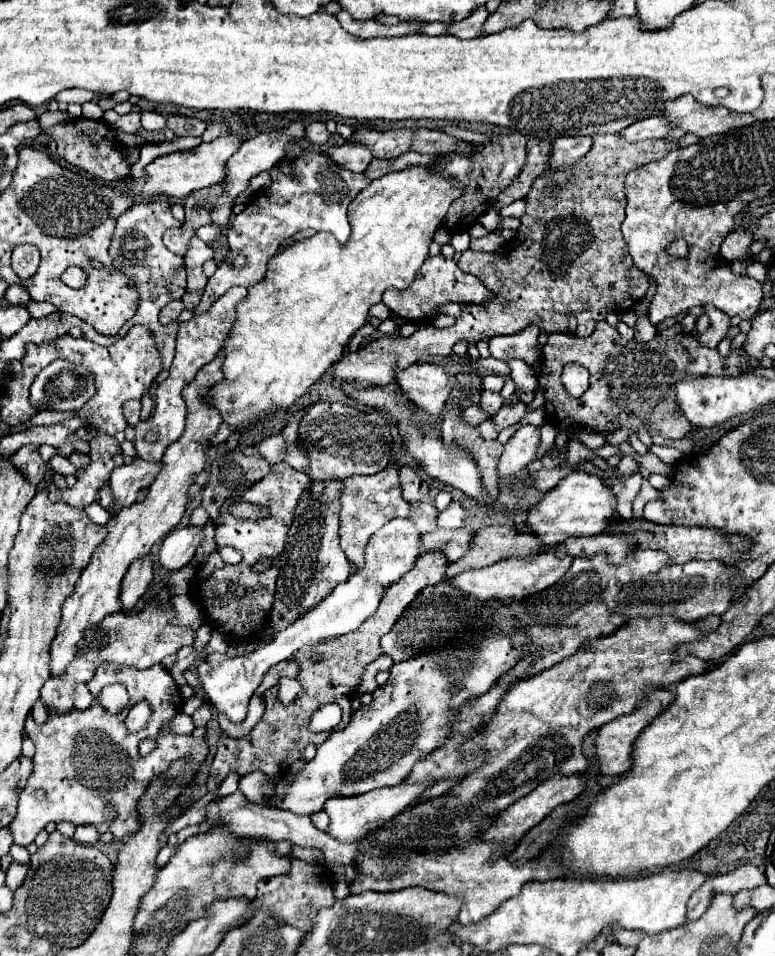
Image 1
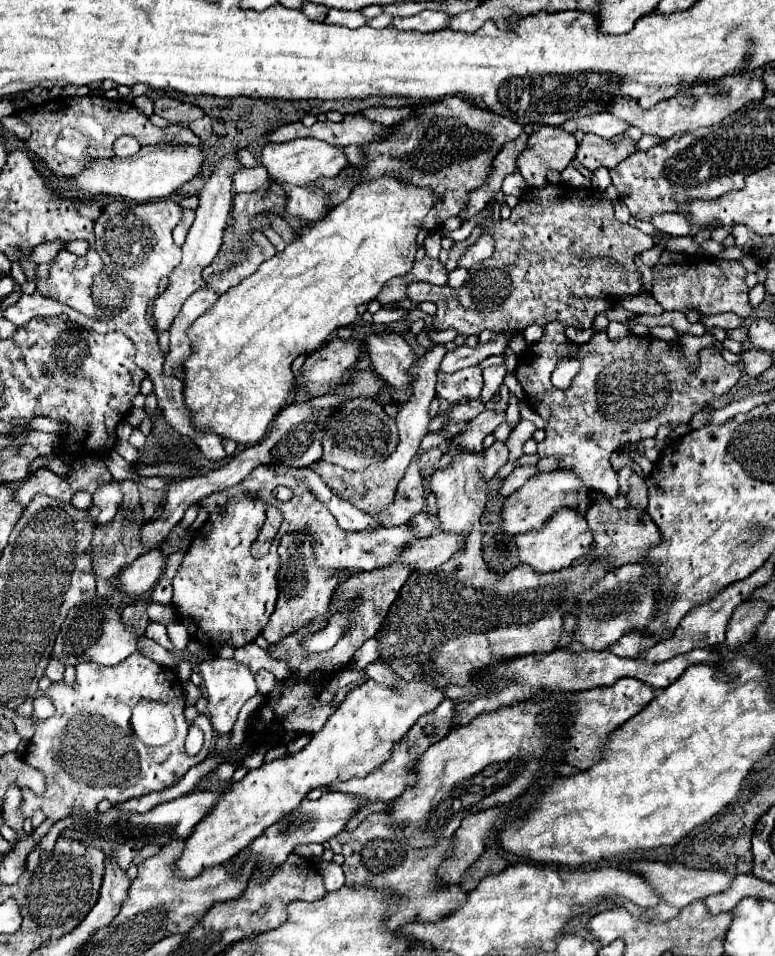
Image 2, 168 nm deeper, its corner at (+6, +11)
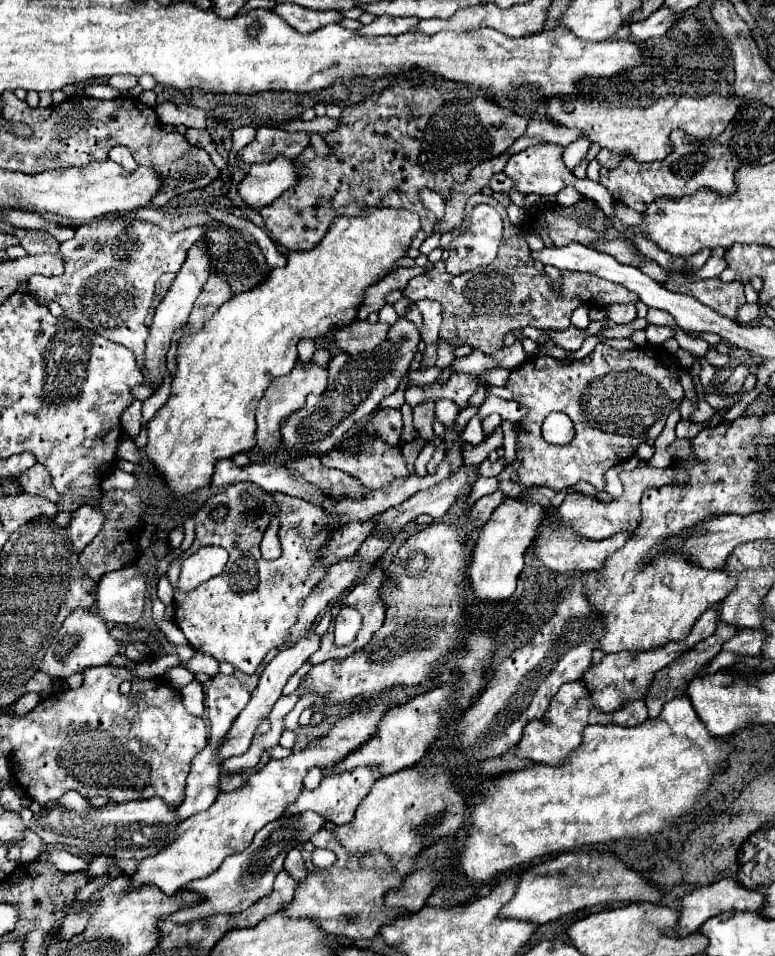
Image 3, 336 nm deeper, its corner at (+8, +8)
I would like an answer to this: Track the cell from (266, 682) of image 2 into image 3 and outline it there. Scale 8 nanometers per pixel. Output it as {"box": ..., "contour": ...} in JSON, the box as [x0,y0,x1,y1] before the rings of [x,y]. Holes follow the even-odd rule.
{"box":[221,628,321,762],"contour":[[[311,628],[305,638],[301,638],[295,646],[291,646],[291,648],[279,652],[279,654],[267,664],[265,672],[261,674],[261,680],[259,680],[257,690],[251,694],[251,700],[249,700],[249,704],[245,706],[245,710],[241,710],[241,714],[237,716],[237,722],[233,722],[233,730],[229,730],[229,738],[225,738],[225,746],[221,746],[221,762],[227,760],[227,758],[231,758],[231,756],[239,756],[239,754],[245,754],[245,752],[247,752],[247,748],[249,748],[249,744],[251,744],[251,738],[253,738],[253,734],[255,734],[255,728],[269,716],[273,704],[281,698],[281,690],[283,690],[283,686],[287,684],[287,680],[289,680],[289,678],[303,666],[303,662],[307,662],[309,656],[319,648],[319,640],[321,640],[321,638],[315,634],[315,628]]]}

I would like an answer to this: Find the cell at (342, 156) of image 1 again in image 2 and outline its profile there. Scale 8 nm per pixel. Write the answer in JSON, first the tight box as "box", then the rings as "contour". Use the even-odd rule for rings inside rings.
{"box":[261,139,347,185],"contour":[[[295,139],[287,143],[269,143],[261,151],[263,167],[269,171],[271,179],[285,181],[289,185],[307,185],[319,177],[335,177],[343,167],[347,167],[347,157],[341,147],[323,143],[319,139]]]}

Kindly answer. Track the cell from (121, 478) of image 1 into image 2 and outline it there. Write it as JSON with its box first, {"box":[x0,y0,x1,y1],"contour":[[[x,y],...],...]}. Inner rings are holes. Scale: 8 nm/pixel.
{"box":[89,479,123,523],"contour":[[[113,479],[109,483],[99,485],[99,489],[93,493],[93,505],[89,509],[89,515],[97,523],[109,523],[117,515],[117,507],[123,501],[123,493],[119,491],[119,481]]]}

